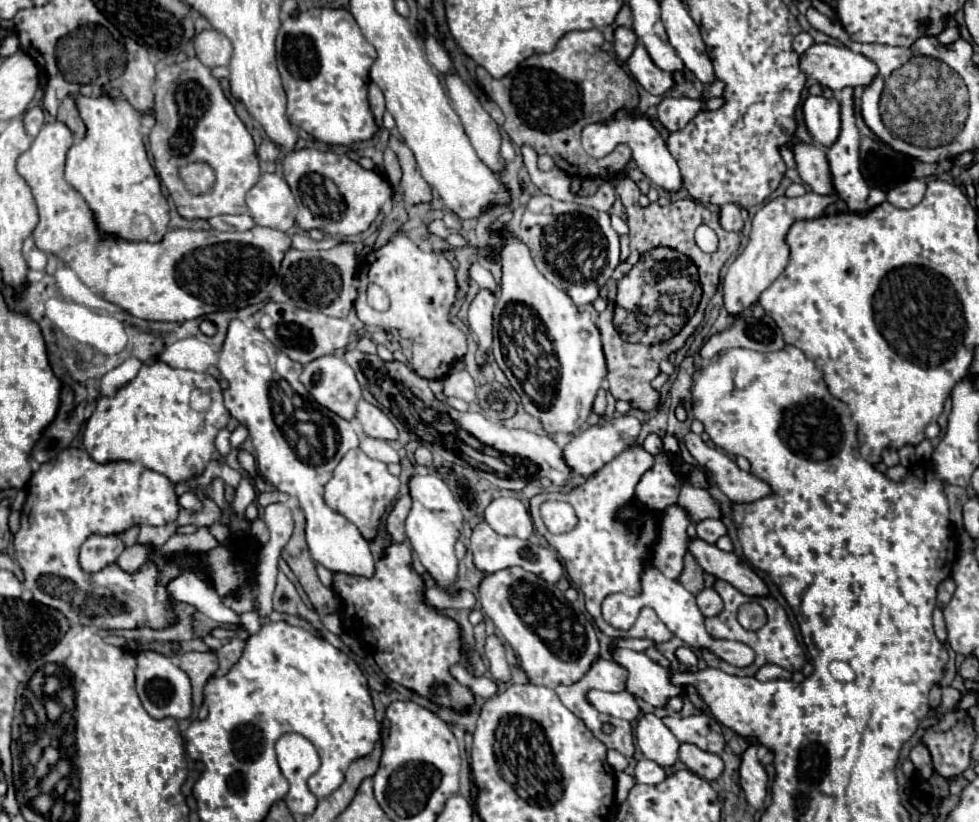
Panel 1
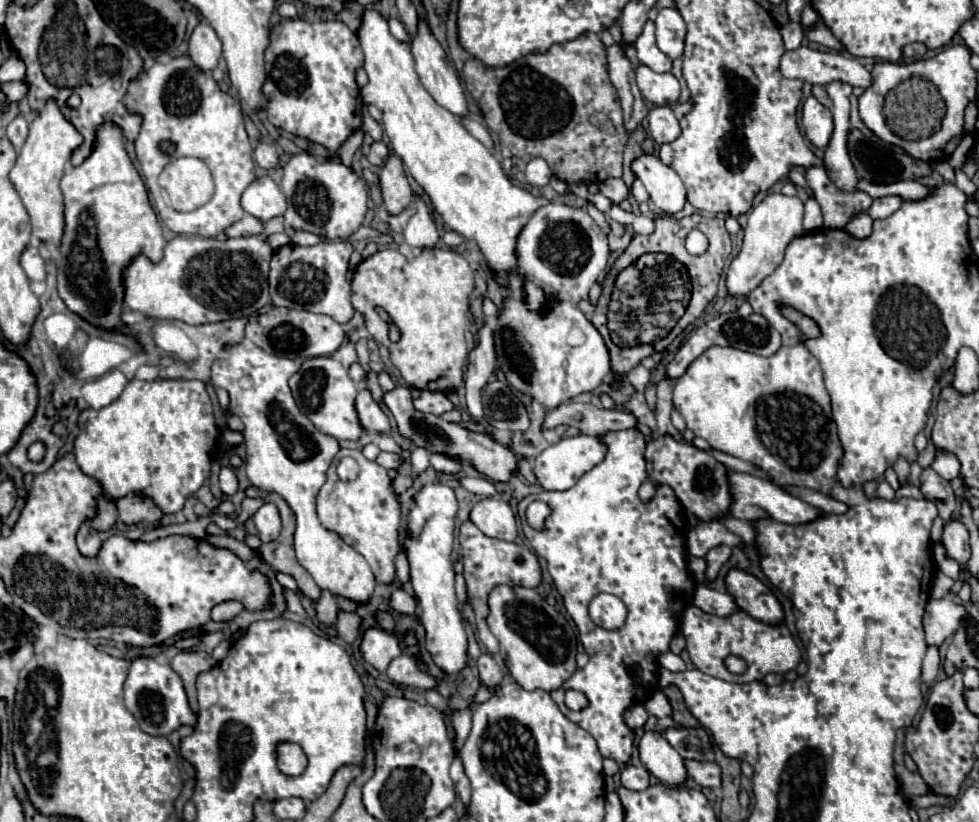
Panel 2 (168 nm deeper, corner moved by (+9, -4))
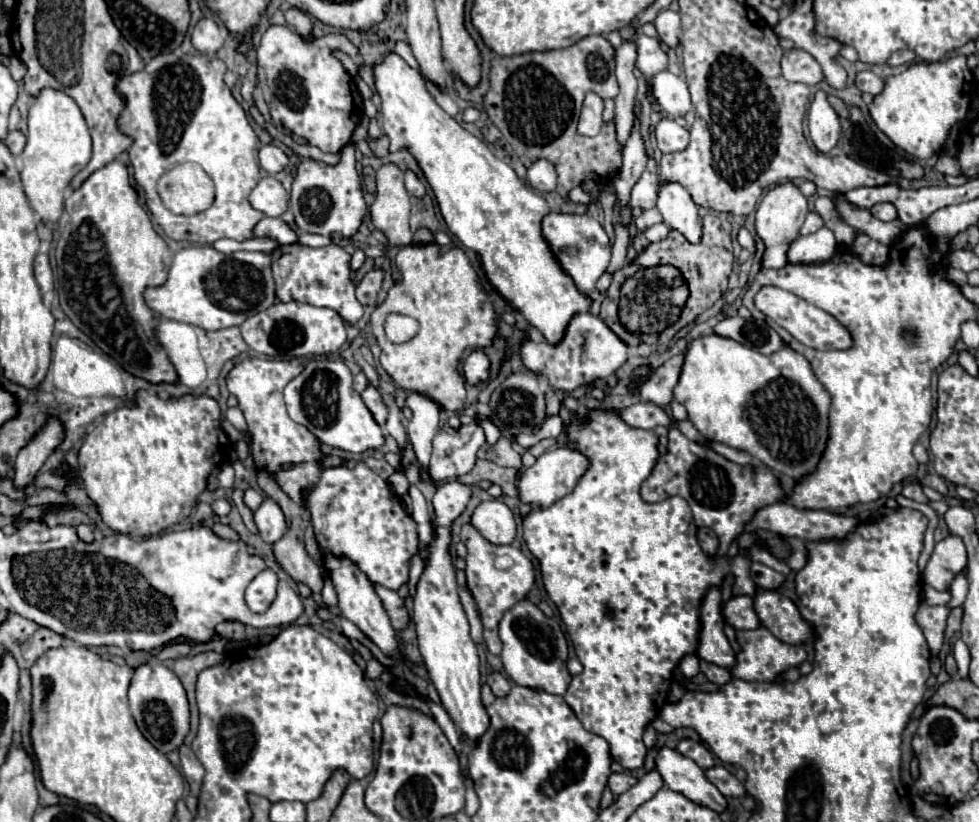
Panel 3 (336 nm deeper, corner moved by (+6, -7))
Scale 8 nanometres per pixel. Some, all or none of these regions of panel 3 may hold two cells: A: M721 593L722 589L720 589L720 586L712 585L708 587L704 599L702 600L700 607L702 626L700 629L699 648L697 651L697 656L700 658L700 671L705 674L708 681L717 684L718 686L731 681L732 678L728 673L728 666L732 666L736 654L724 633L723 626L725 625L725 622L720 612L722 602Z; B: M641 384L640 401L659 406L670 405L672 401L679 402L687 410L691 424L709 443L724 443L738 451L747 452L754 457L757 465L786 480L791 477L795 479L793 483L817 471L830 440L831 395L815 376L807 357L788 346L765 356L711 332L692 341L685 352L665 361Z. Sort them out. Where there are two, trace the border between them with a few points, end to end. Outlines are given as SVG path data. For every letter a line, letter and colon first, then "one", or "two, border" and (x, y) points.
A: two, border (700, 660), (702, 659), (727, 668)
B: two, border (684, 352), (681, 372), (673, 390), (674, 400)

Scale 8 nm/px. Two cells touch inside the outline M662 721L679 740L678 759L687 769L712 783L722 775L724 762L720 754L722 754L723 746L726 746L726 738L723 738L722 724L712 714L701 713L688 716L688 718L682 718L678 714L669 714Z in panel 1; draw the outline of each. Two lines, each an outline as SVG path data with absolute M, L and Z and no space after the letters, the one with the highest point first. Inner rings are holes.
M701 713L688 718L669 714L662 721L679 743L693 743L704 752L717 755L722 754L723 746L726 746L723 726L712 714Z
M680 743L678 759L691 772L712 783L722 775L724 770L724 762L720 755L704 752L693 743Z

